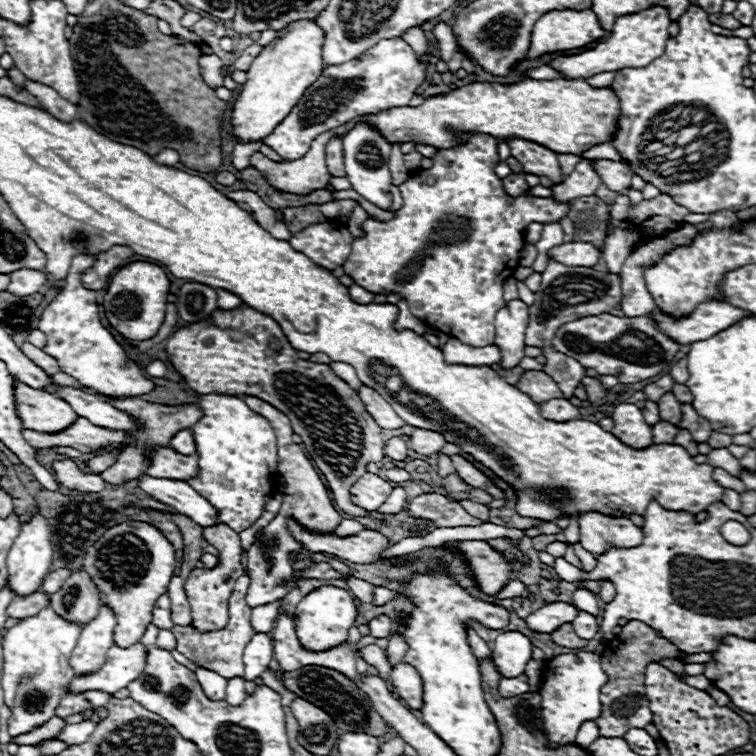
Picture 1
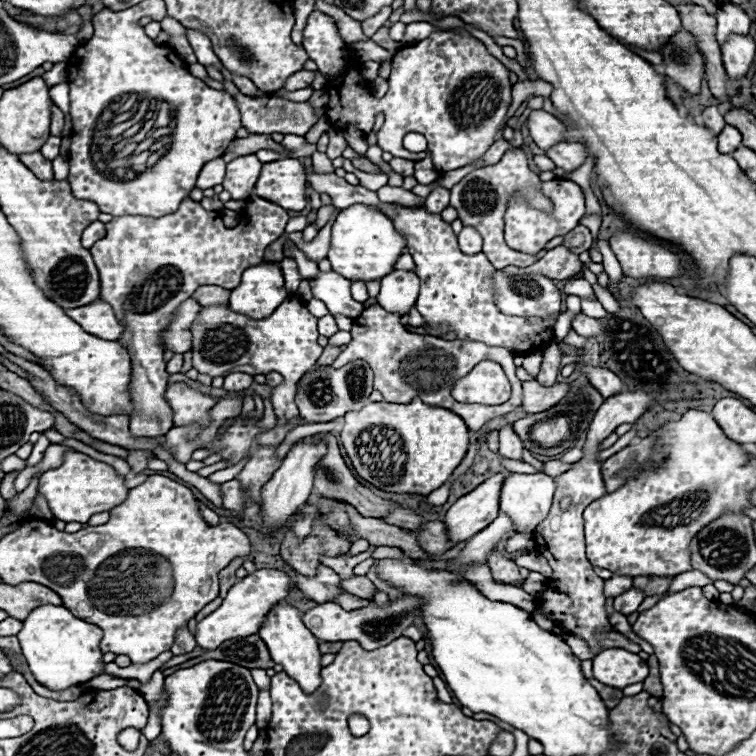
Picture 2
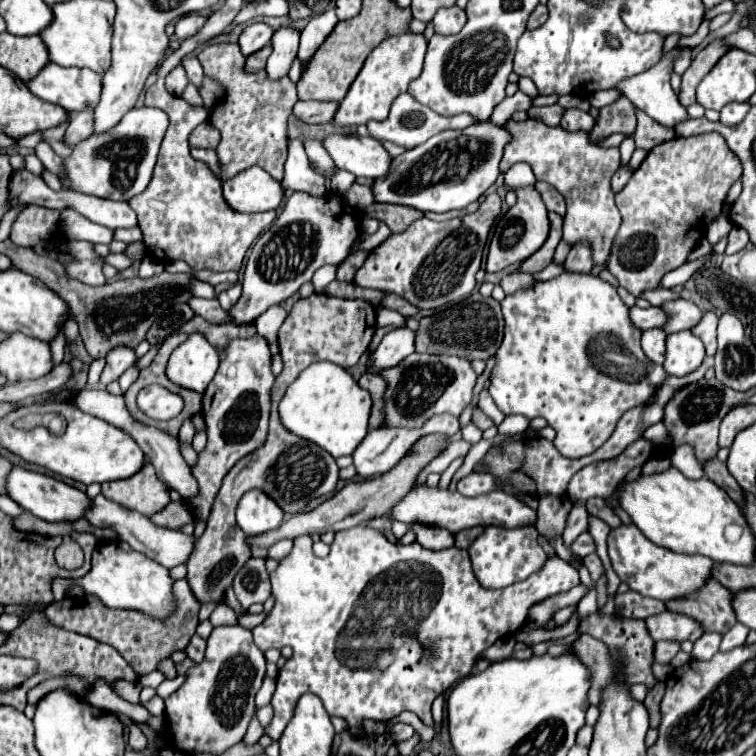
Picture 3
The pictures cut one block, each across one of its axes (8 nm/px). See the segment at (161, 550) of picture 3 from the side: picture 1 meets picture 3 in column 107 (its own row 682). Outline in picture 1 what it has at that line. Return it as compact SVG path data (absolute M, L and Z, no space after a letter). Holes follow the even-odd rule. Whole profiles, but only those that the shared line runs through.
M524 674L518 676L518 678L502 678L500 684L498 684L498 692L500 692L502 698L512 698L512 696L524 694L528 690L530 690L528 678Z

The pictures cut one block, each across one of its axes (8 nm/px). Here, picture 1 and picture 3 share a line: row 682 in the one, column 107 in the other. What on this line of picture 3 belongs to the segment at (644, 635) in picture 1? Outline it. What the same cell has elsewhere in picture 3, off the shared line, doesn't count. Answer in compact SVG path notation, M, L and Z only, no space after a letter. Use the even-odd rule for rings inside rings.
M176 580L172 586L172 594L176 598L176 608L174 608L174 614L170 614L166 620L158 620L138 610L108 608L96 596L88 596L88 602L86 602L86 596L62 598L60 602L54 602L46 608L46 620L58 628L64 628L82 636L90 636L98 642L104 642L116 648L126 658L126 662L136 670L136 674L142 676L156 670L158 662L168 658L174 650L184 650L184 646L196 632L200 604L196 602L196 598L192 598L192 592L188 590L188 582Z

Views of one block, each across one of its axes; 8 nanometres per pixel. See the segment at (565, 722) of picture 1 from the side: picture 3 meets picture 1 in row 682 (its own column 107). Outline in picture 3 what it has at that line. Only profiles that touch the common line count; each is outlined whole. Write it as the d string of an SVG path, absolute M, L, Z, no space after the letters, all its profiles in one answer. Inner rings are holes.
M122 540L100 542L92 554L90 572L84 578L76 580L76 584L80 584L86 594L96 594L106 606L112 608L140 610L152 614L154 618L166 618L174 610L174 596L172 596L174 580L168 576L168 568L132 550Z

